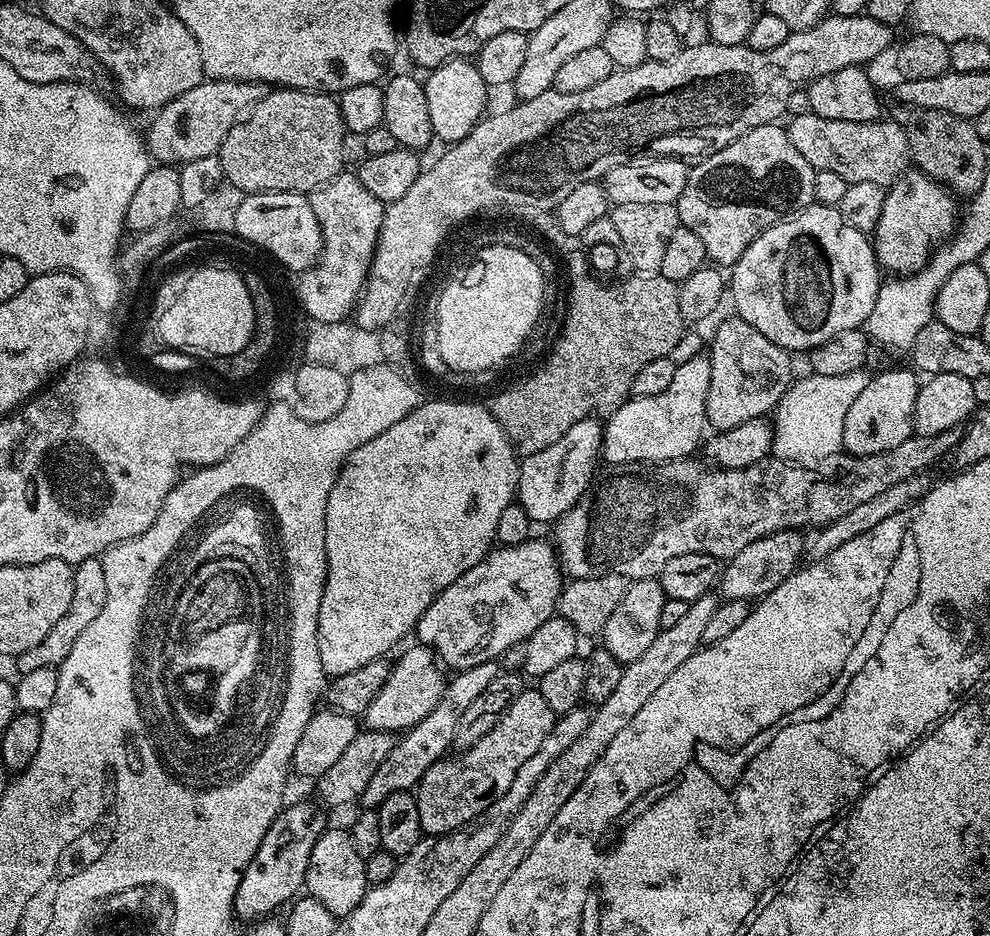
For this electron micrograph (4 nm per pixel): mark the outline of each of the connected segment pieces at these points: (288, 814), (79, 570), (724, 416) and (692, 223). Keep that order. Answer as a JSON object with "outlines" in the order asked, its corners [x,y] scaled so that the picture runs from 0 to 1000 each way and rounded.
{"outlines":[[[[311,855],[294,859],[279,871],[273,887],[269,887],[269,895],[265,895],[257,917],[253,917],[240,942],[234,969],[241,978],[243,974],[246,979],[267,981],[278,975],[275,974],[278,970],[286,971],[304,956],[309,929],[313,925],[313,908],[317,908],[317,900],[321,900],[329,884],[328,864],[322,858],[314,859]]],[[[92,594],[75,606],[75,636],[71,638],[67,656],[63,656],[62,662],[48,674],[42,686],[16,701],[20,721],[25,722],[33,716],[60,715],[75,686],[79,686],[79,681],[95,666],[95,660],[99,660],[103,647],[107,647],[107,609],[104,597]]],[[[738,341],[724,348],[719,363],[717,359],[719,376],[715,380],[717,417],[713,421],[713,442],[715,453],[721,455],[723,462],[732,462],[741,455],[749,455],[749,451],[775,446],[802,406],[801,381],[793,373],[778,365],[774,357],[766,357],[766,353],[754,343]]],[[[787,131],[766,135],[754,143],[749,143],[732,158],[724,162],[714,163],[698,176],[693,190],[693,203],[682,216],[687,234],[687,243],[701,246],[709,263],[713,263],[715,278],[723,284],[738,284],[745,276],[778,241],[809,222],[815,222],[821,214],[816,205],[822,205],[822,186],[824,181],[806,165],[802,152],[798,152],[795,140]]]]}

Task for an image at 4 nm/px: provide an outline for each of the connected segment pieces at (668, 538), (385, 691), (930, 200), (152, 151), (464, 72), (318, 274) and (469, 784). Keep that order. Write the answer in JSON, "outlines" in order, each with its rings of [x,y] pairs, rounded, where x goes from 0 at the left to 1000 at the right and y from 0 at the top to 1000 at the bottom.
{"outlines":[[[[969,456],[952,459],[952,464],[946,466],[923,464],[915,472],[903,476],[903,481],[860,488],[853,504],[845,509],[831,509],[830,505],[823,504],[823,499],[800,496],[797,491],[787,489],[767,491],[753,500],[728,500],[710,490],[703,491],[704,489],[670,491],[667,496],[654,498],[620,496],[613,501],[614,509],[607,507],[595,520],[582,542],[572,545],[572,549],[561,557],[560,584],[569,614],[579,620],[611,615],[617,611],[633,615],[635,621],[647,620],[654,615],[663,618],[666,616],[669,605],[677,600],[677,596],[685,596],[689,592],[717,592],[728,600],[734,600],[741,592],[745,592],[745,588],[758,583],[758,579],[766,579],[766,575],[774,571],[789,568],[792,564],[828,564],[831,560],[851,553],[851,549],[859,549],[859,545],[864,545],[869,537],[891,528],[891,524],[903,519],[903,515],[936,505],[936,500],[944,491],[952,490],[957,483],[959,486],[965,480],[971,465]]],[[[423,686],[417,689],[417,692],[410,693],[398,705],[390,724],[390,733],[382,737],[378,750],[374,750],[374,754],[368,760],[367,772],[372,772],[369,775],[375,781],[407,784],[426,771],[426,767],[430,767],[430,763],[434,763],[434,759],[438,759],[438,754],[442,754],[446,746],[451,730],[449,715],[442,708],[440,698],[435,692]]],[[[918,182],[900,198],[891,216],[891,229],[880,249],[885,281],[894,292],[924,293],[936,283],[943,266],[953,262],[968,243],[967,210],[954,198],[941,192],[933,184]]],[[[206,84],[196,96],[188,96],[188,100],[165,111],[155,123],[158,125],[149,137],[149,145],[147,141],[151,168],[163,175],[183,177],[198,169],[219,166],[228,143],[255,121],[272,96],[272,91],[261,88]]],[[[462,62],[452,64],[448,68],[435,74],[431,78],[432,85],[427,87],[430,96],[430,110],[434,116],[434,135],[436,136],[437,146],[441,151],[449,150],[449,155],[461,154],[490,123],[489,114],[493,111],[495,95],[493,89],[483,79],[480,67],[473,62]]],[[[356,182],[344,183],[332,197],[318,201],[311,209],[311,215],[325,246],[325,267],[318,282],[302,292],[300,299],[303,300],[297,306],[297,313],[307,319],[307,325],[315,333],[315,344],[351,343],[357,337],[364,314],[368,311],[390,220],[378,212],[370,199],[366,199]]],[[[543,737],[525,739],[515,750],[501,774],[477,799],[468,800],[464,806],[454,806],[438,814],[430,827],[426,827],[418,843],[422,857],[422,875],[426,877],[428,893],[448,893],[461,889],[480,877],[499,856],[507,853],[519,835],[519,827],[527,823],[527,814],[543,806],[543,797],[552,784],[561,776],[564,765],[556,759],[552,746]]]]}

